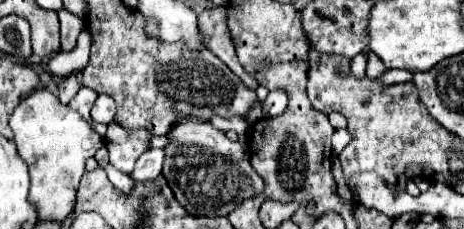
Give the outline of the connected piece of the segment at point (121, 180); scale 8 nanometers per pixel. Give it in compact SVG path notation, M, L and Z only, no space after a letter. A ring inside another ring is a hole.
M107 165L107 167L105 167L105 171L107 171L109 181L111 181L117 189L121 189L121 191L131 191L133 181L131 181L131 177L129 177L129 175L125 175L125 173L117 171L113 165Z

